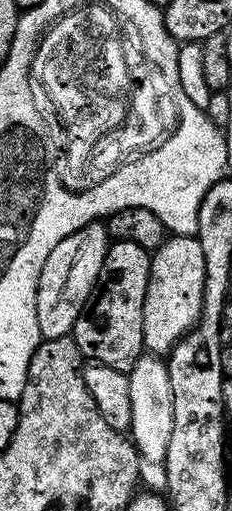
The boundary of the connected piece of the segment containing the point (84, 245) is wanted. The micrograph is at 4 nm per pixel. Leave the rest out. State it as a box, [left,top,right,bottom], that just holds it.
[36,220,111,339]

